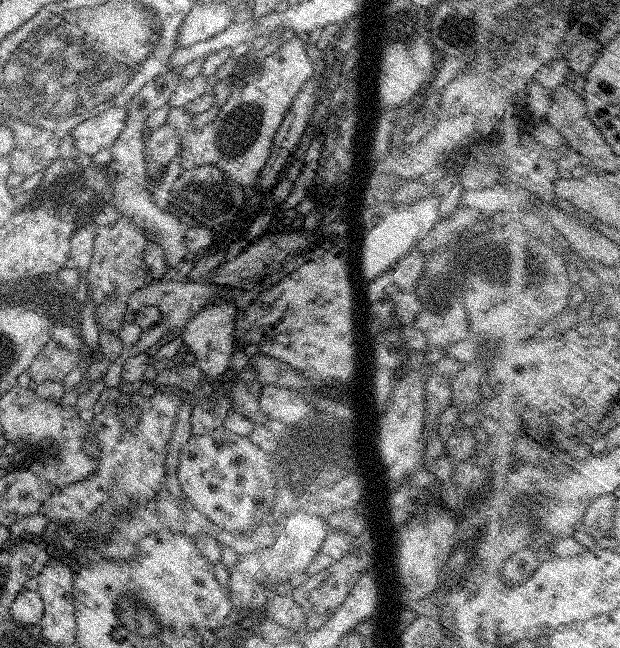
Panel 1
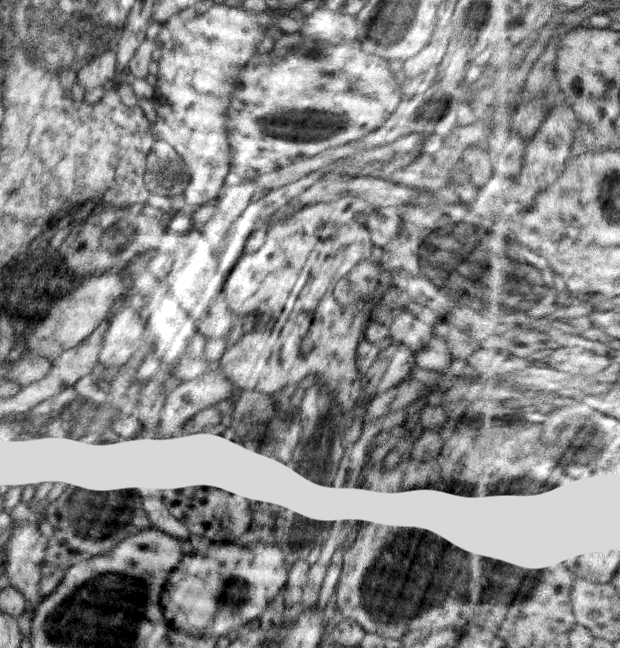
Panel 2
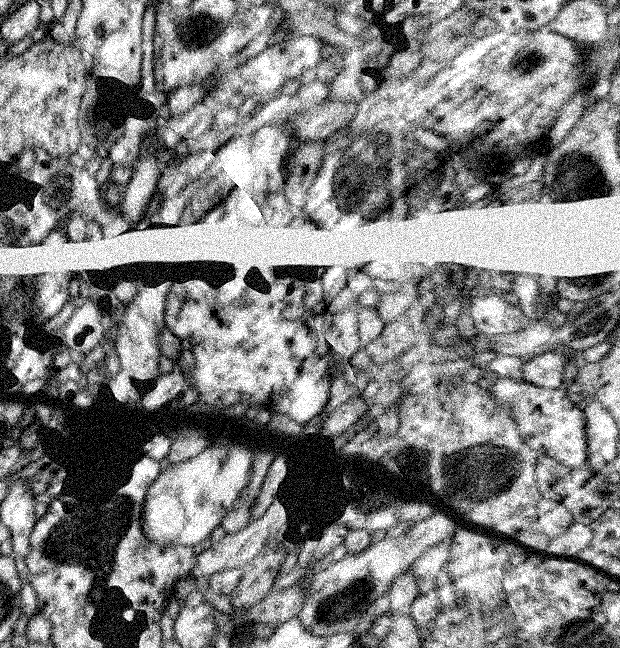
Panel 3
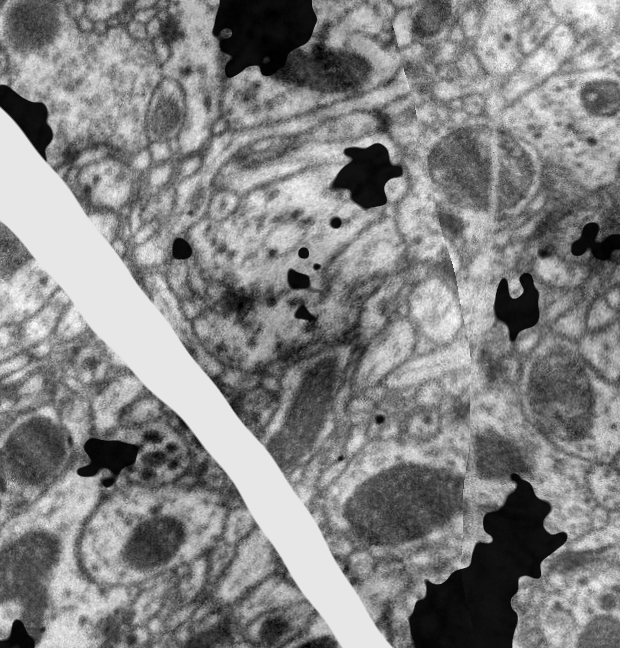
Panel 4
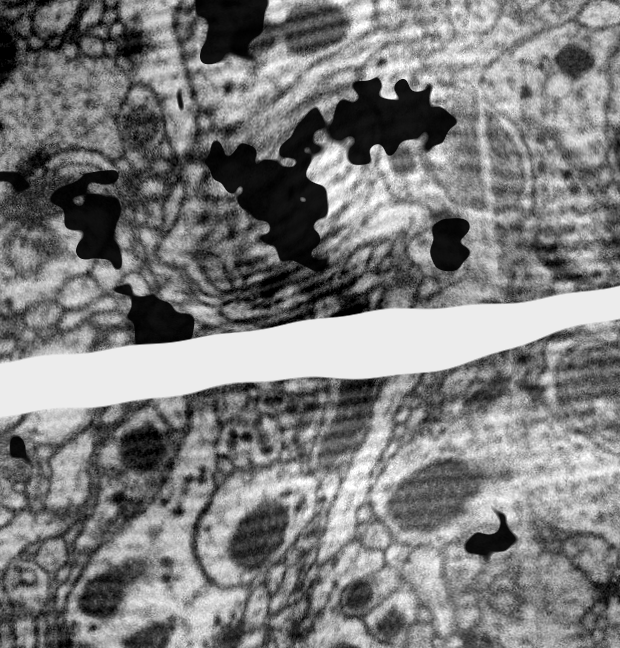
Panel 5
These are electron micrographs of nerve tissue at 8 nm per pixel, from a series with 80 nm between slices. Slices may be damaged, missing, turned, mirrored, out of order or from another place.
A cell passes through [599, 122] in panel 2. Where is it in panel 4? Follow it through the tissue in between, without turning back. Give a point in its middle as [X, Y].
[589, 0]

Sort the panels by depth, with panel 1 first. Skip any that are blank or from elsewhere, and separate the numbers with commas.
1, 3, 2, 4, 5

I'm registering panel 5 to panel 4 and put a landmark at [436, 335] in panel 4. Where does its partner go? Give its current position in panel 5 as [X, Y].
[442, 277]

